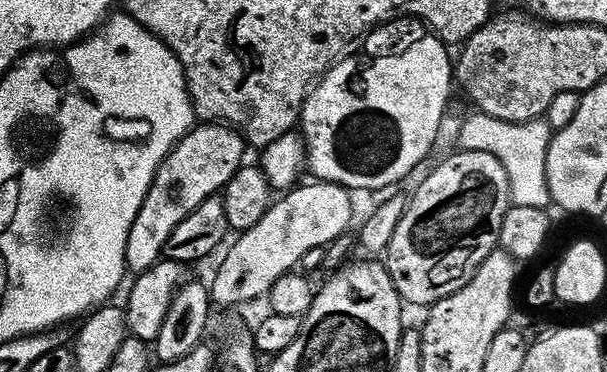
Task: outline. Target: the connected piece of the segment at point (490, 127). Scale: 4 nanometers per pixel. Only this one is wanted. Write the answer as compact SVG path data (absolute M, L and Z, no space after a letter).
M474 113L459 127L458 146L464 151L484 151L498 158L509 177L511 202L546 208L551 203L547 185L547 149L553 131L546 120L529 122L501 121L482 113Z

